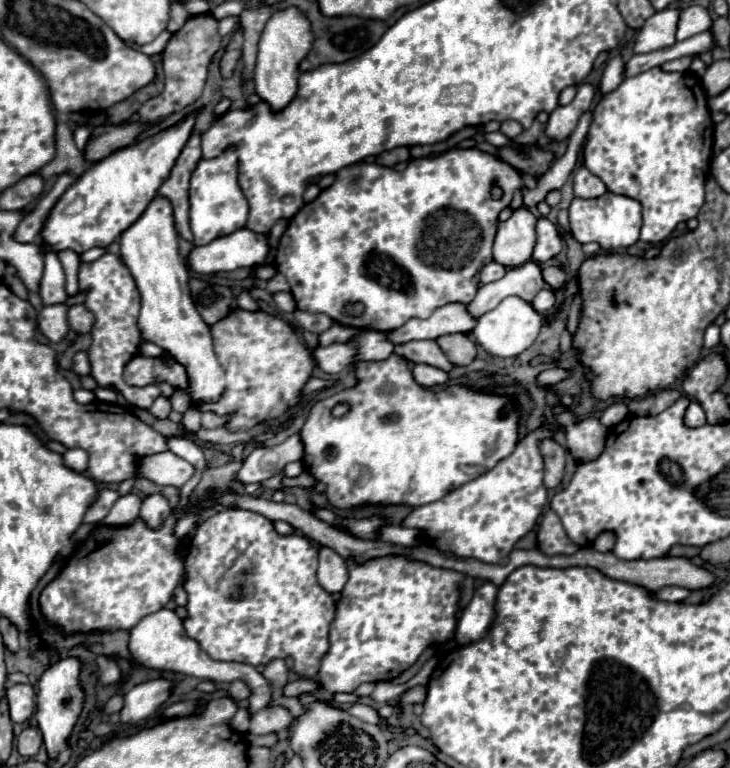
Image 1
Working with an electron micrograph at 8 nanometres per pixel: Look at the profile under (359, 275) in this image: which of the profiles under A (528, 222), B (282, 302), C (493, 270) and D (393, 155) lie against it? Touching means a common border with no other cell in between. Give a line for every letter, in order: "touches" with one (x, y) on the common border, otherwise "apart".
A: touches (493, 242)
B: touches (294, 300)
C: touches (481, 269)
D: touches (384, 165)

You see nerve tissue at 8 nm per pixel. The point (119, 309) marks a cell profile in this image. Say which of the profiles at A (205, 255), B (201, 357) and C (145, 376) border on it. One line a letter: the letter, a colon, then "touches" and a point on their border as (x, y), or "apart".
A: apart
B: touches (138, 293)
C: touches (132, 384)

